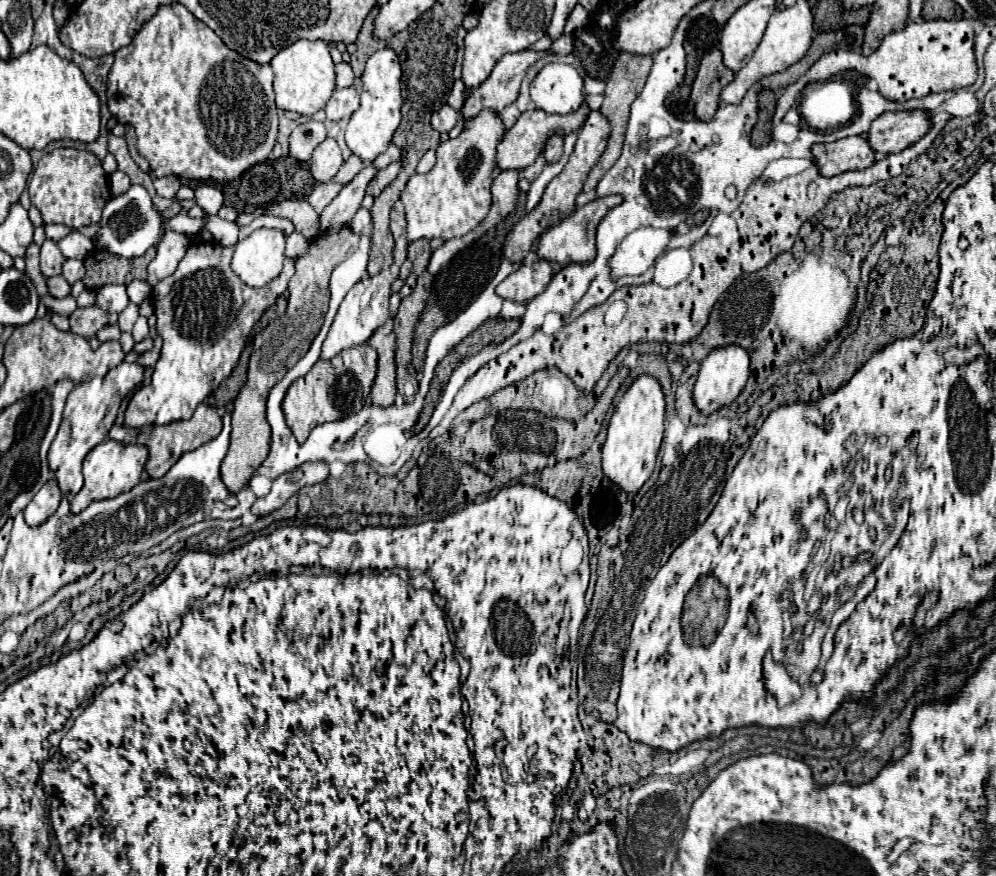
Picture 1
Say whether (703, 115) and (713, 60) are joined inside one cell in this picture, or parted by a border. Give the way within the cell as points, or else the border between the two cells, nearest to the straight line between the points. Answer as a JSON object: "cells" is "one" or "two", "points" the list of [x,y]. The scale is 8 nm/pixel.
{"cells":"one","points":[[702,112]]}

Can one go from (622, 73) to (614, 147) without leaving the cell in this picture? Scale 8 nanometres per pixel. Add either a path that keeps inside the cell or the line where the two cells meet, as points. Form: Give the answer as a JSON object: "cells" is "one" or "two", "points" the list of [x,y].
{"cells":"one","points":[[620,110]]}

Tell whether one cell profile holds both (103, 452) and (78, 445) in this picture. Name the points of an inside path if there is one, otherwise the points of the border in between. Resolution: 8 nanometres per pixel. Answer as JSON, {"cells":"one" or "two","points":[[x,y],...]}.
{"cells":"two","points":[[74,495],[77,495],[84,486],[82,467],[86,455],[98,443],[102,443],[107,438]]}

